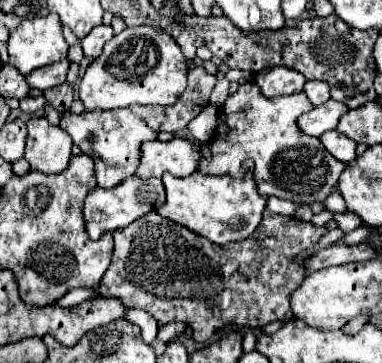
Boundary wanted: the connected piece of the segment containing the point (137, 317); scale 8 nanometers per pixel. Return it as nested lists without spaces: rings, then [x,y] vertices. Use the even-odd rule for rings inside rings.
[[[127,310],[127,316],[125,316],[125,318],[129,318],[129,322],[133,322],[133,324],[137,324],[137,326],[141,328],[143,340],[145,340],[147,344],[151,344],[151,342],[157,338],[159,324],[157,324],[157,320],[153,320],[147,312],[143,312],[143,310]]]

